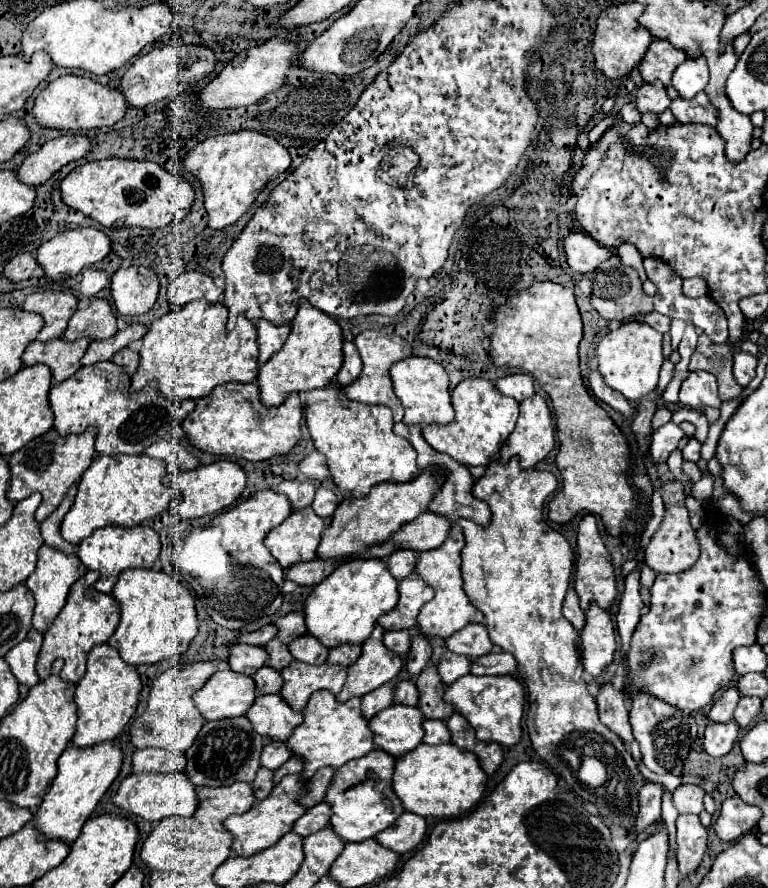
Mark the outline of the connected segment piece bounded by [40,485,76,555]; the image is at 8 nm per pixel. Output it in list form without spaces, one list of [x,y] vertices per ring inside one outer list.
[[[72,485],[64,497],[64,501],[60,503],[60,507],[40,523],[42,527],[42,537],[44,537],[44,543],[50,545],[50,547],[60,547],[64,551],[64,555],[76,555],[76,545],[68,543],[62,535],[60,535],[60,523],[64,519],[64,515],[68,513],[68,507],[72,505],[72,499],[76,497],[76,485]]]

